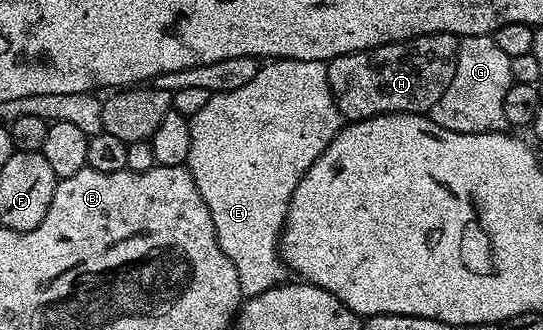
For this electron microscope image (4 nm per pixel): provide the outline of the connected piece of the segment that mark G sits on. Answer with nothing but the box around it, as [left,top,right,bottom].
[429,36,513,133]

